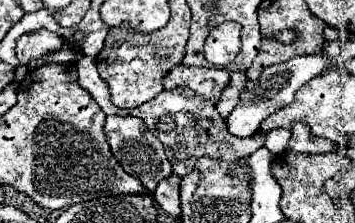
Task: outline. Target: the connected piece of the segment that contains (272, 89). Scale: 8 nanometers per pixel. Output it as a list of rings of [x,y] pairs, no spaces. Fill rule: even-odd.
[[[325,54],[295,56],[285,64],[275,64],[275,66],[265,68],[257,80],[247,80],[247,84],[245,84],[245,88],[241,92],[239,104],[233,108],[233,112],[225,120],[229,134],[233,134],[237,138],[253,136],[267,116],[271,116],[275,110],[285,108],[287,104],[291,104],[295,92],[303,84],[307,84],[313,76],[319,76],[325,68],[327,68],[327,56]]]

